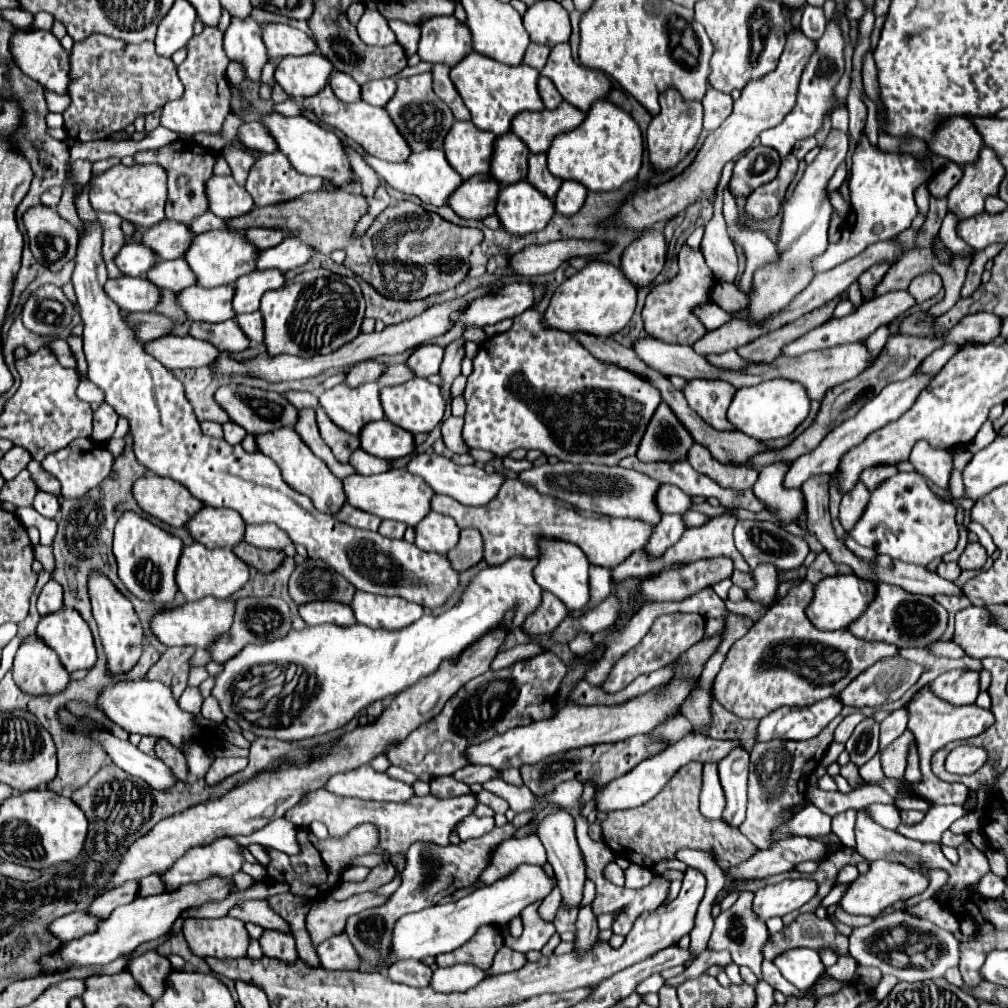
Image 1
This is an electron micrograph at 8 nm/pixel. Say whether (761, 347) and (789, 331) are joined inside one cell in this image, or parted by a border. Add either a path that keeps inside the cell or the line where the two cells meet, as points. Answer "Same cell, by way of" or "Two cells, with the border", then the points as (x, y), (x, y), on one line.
Same cell, by way of (776, 343)

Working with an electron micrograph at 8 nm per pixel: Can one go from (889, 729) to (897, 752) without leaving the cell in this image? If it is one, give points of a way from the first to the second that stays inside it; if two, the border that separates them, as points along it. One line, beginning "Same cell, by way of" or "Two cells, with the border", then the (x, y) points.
Two cells, with the border (881, 753), (890, 744), (893, 744), (907, 729)

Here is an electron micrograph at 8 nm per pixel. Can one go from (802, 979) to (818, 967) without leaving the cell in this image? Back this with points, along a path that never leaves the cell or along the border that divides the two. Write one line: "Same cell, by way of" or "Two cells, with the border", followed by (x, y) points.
Same cell, by way of (809, 976)

